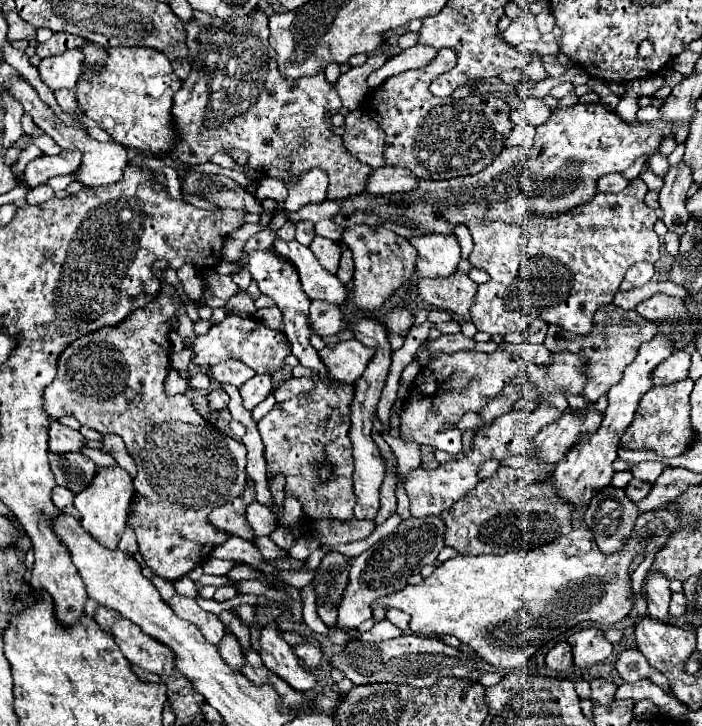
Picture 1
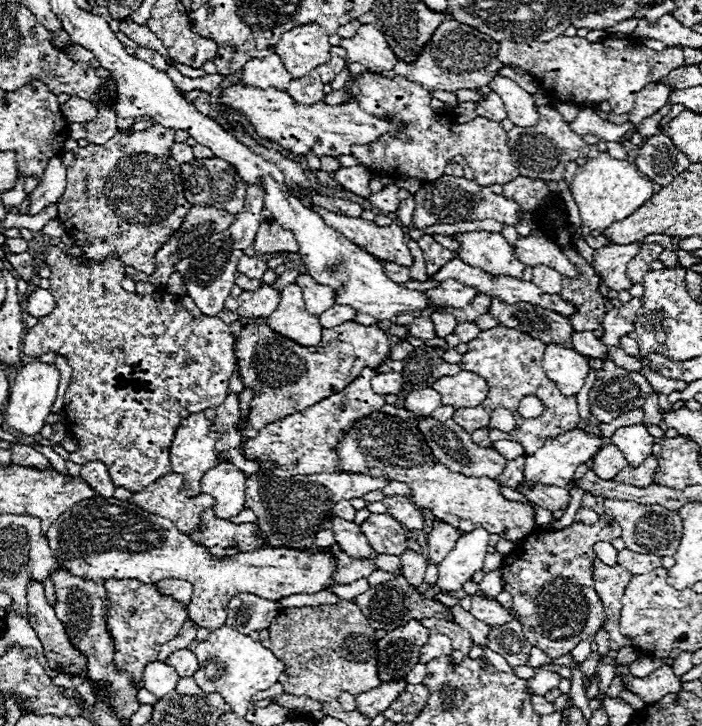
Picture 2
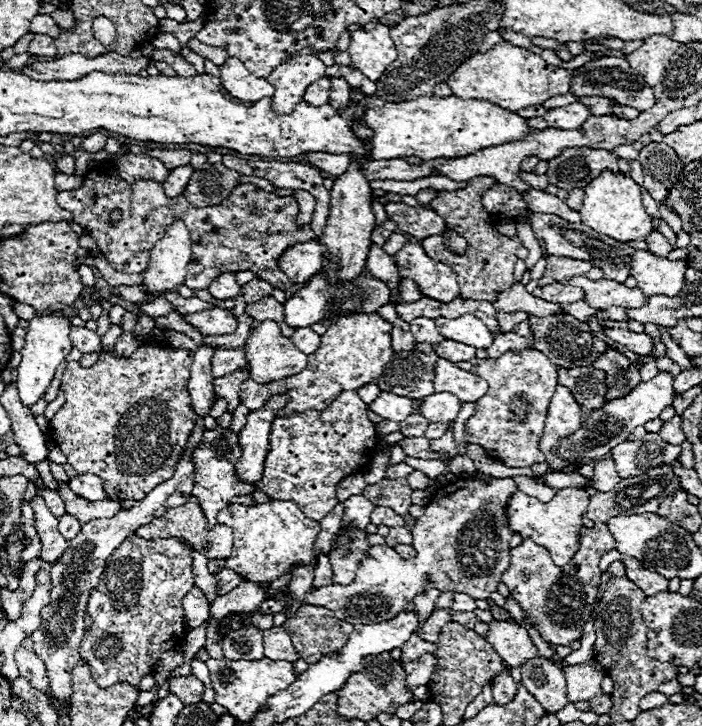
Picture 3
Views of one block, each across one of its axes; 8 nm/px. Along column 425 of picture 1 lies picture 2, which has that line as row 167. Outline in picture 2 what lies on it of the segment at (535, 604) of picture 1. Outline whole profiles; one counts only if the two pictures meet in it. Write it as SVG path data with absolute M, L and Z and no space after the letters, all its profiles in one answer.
M602 152L598 158L590 158L584 166L578 168L572 194L580 208L580 218L590 230L604 230L610 224L628 218L654 194L654 184L642 176L634 164L628 160L616 160L608 152Z

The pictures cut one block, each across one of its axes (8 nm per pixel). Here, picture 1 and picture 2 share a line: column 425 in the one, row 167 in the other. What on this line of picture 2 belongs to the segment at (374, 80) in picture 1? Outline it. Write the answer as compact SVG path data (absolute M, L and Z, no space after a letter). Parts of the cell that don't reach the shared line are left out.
M56 156L50 158L40 184L30 194L32 198L30 214L38 214L48 204L56 204L62 198L64 190L66 190L66 166L62 162L62 156Z

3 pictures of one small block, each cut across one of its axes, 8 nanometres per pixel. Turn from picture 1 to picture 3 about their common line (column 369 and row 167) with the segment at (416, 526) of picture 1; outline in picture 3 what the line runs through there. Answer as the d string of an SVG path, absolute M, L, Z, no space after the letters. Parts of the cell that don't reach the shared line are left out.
M570 148L548 162L546 176L554 186L572 190L590 184L602 170L614 170L618 174L618 156L608 150Z

